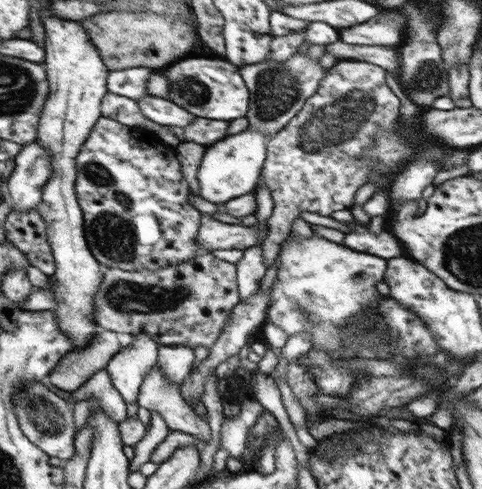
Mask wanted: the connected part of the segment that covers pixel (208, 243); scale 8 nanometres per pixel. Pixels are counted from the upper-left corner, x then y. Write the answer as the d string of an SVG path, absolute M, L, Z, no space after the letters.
M208 214L201 215L201 223L195 241L200 249L212 250L243 250L257 243L258 224L244 226L222 223Z

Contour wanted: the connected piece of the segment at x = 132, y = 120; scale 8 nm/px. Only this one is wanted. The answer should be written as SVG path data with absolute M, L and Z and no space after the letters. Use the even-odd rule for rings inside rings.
M108 91L101 100L101 116L111 118L120 124L141 129L147 126L146 131L156 132L161 129L160 124L148 120L141 112L138 103L131 98Z

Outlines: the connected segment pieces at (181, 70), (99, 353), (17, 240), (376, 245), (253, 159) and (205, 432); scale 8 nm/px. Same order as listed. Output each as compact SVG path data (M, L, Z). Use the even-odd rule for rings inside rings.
M189 55L164 69L170 81L170 100L196 117L232 121L246 116L250 91L239 68L218 56Z
M99 329L86 348L68 353L61 358L48 375L50 384L63 391L77 390L98 370L105 369L111 358L121 349L116 332Z
M37 208L28 212L12 210L6 217L4 230L6 238L28 257L31 266L50 276L56 265L47 243L46 225Z
M369 231L346 233L343 244L358 252L370 253L388 260L392 257L407 256L404 246L392 234L381 231L379 234Z
M248 128L206 147L206 153L197 170L199 195L204 200L221 206L233 198L254 192L261 178L267 142L270 138L268 134Z
M156 365L144 378L137 397L138 407L157 412L168 429L196 436L198 440L209 443L212 430L207 421L202 421L193 408L190 408L182 394L180 384L168 384L164 372Z

